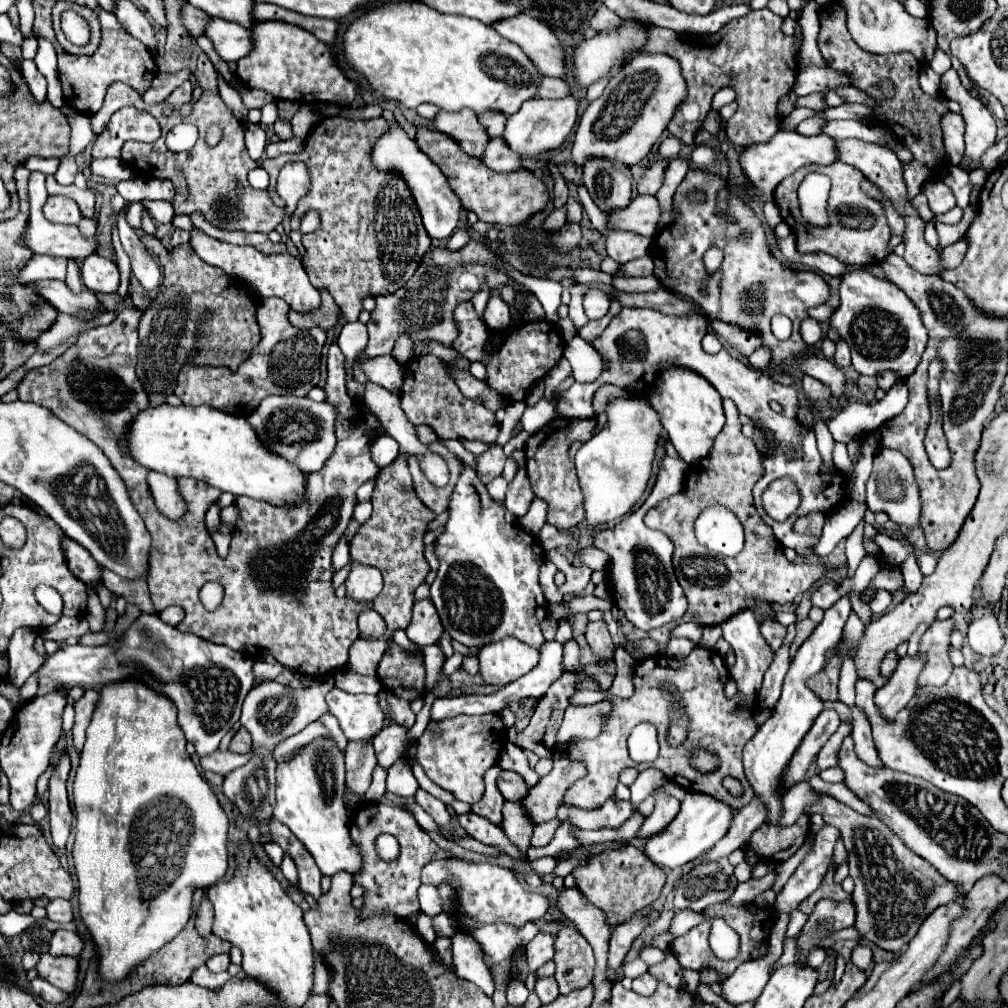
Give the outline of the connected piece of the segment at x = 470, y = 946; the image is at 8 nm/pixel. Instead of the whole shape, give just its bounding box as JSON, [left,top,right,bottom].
[452,932,494,998]

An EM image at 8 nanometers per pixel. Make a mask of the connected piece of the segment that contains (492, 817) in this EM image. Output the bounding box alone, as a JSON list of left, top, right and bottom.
[472,766,504,826]

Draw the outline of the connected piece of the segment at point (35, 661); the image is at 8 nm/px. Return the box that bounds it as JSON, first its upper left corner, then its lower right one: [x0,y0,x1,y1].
[8,628,48,686]

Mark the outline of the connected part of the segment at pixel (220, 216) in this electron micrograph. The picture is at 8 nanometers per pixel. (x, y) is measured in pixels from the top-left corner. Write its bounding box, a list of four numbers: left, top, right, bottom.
[90,80,294,232]

